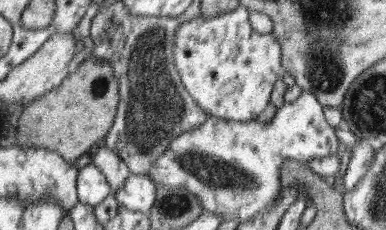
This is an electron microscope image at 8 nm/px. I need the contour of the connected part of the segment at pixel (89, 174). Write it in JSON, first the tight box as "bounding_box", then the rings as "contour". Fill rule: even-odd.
{"bounding_box":[76,164,113,207],"contour":[[[93,164],[79,170],[76,189],[79,191],[79,201],[93,207],[101,203],[113,191],[105,175]]]}

